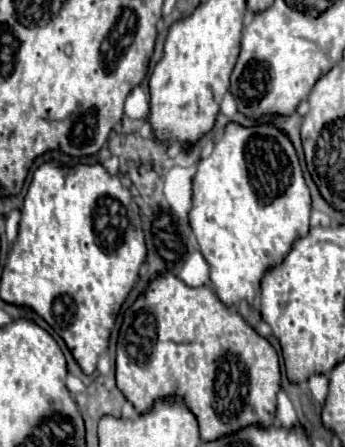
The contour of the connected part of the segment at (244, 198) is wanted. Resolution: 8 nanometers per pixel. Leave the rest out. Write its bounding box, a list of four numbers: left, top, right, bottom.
[190,123,310,305]

